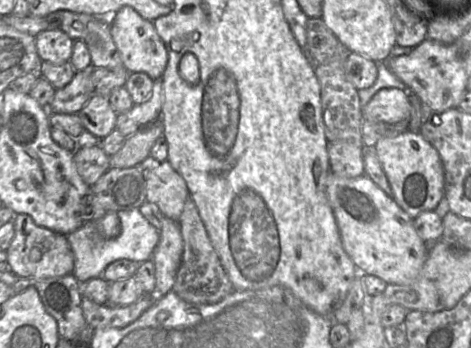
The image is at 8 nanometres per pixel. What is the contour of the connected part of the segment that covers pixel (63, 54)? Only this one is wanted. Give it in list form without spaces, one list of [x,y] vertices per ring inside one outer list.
[[[45,30],[35,36],[35,45],[42,61],[62,64],[70,60],[74,40],[61,30]]]

